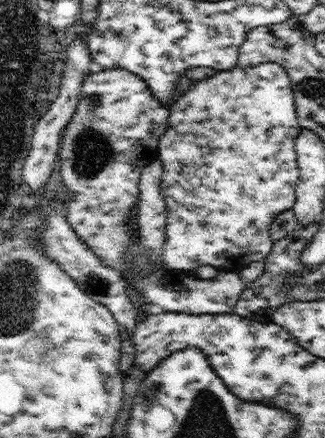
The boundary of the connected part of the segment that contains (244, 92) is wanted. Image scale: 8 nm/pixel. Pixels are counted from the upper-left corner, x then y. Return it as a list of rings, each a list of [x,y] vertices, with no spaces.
[[[260,63],[248,69],[232,67],[230,71],[216,71],[216,75],[191,81],[185,84],[185,94],[168,105],[169,119],[166,133],[158,144],[158,159],[162,162],[162,181],[160,190],[164,196],[164,203],[168,208],[166,215],[166,243],[162,249],[162,258],[170,271],[184,270],[194,271],[200,265],[212,265],[218,270],[239,271],[255,261],[262,261],[272,250],[273,241],[270,237],[270,224],[276,216],[284,211],[293,209],[296,201],[296,185],[299,179],[299,167],[295,141],[301,131],[301,125],[297,119],[297,107],[295,104],[291,79],[286,69],[278,63]]]

